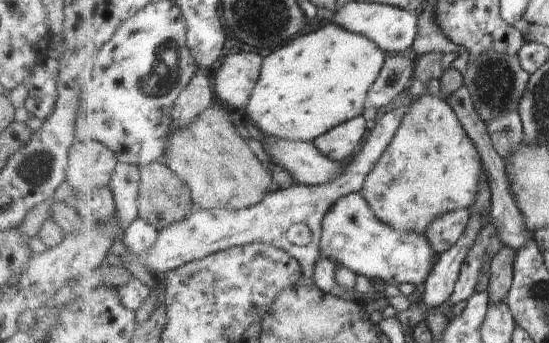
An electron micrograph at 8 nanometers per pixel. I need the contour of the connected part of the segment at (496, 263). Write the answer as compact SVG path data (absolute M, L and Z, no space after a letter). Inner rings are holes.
M505 246L492 259L491 279L488 292L491 303L505 302L509 291L513 287L513 275L515 275L515 261L517 261L517 251L513 246Z

